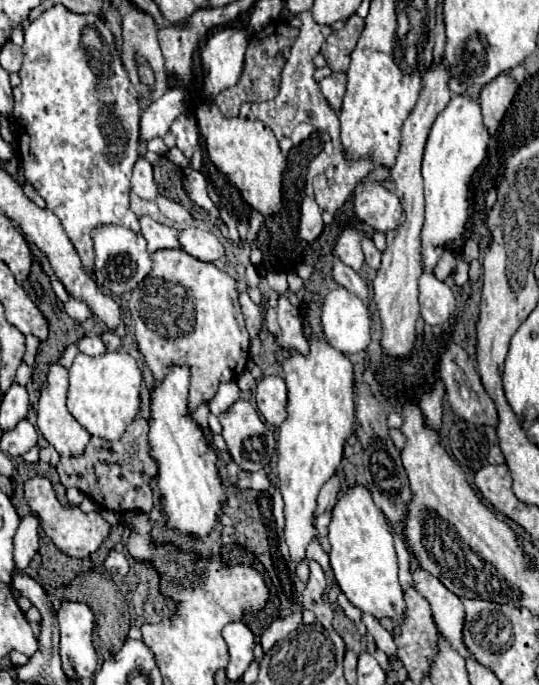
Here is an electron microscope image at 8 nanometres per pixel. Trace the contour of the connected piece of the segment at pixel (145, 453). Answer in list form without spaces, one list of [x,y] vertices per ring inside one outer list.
[[[137,416],[123,434],[121,440],[109,442],[103,438],[91,438],[87,452],[83,456],[61,456],[57,472],[65,488],[79,488],[87,494],[99,508],[111,512],[151,512],[153,490],[151,480],[157,476],[157,464],[151,456],[151,446],[147,444],[149,422]]]

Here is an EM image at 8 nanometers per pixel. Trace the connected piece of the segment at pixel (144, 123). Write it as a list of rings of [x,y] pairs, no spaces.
[[[171,88],[159,100],[153,100],[141,114],[139,142],[149,142],[151,138],[166,134],[175,118],[185,110],[183,100],[185,100],[183,88]]]

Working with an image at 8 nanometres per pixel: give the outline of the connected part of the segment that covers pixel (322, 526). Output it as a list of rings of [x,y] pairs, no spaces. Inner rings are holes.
[[[325,512],[325,514],[315,518],[315,528],[319,532],[319,542],[321,542],[325,552],[329,552],[329,548],[331,548],[329,542],[327,542],[327,526],[329,526],[329,522],[331,522],[331,512]]]

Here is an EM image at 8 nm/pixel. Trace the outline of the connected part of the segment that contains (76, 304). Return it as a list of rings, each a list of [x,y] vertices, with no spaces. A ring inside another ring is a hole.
[[[69,298],[69,302],[65,304],[65,310],[67,310],[67,314],[69,314],[71,318],[75,318],[77,322],[85,322],[85,320],[91,316],[89,308],[85,308],[85,304],[79,302],[79,300],[75,300],[75,298]]]

